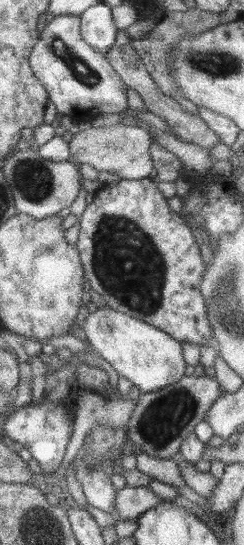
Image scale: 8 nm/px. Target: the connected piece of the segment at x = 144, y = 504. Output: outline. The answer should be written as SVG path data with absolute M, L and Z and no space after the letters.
M127 486L117 491L115 515L119 521L136 521L138 517L161 504L163 498L155 495L148 487Z

